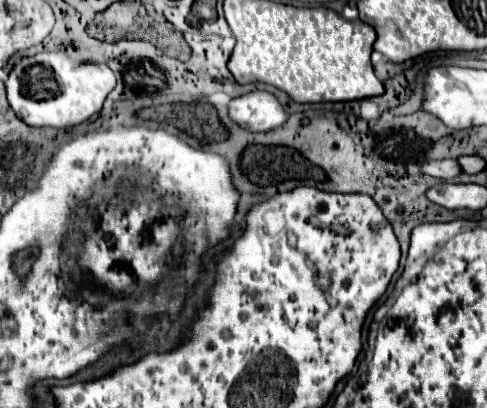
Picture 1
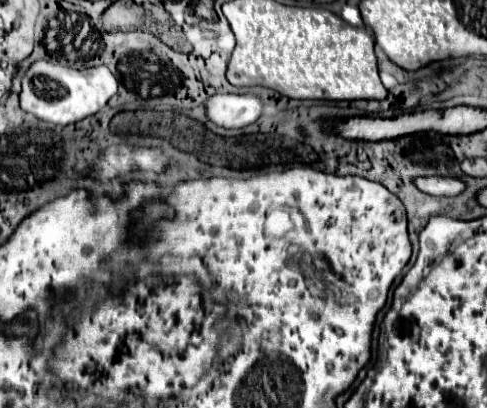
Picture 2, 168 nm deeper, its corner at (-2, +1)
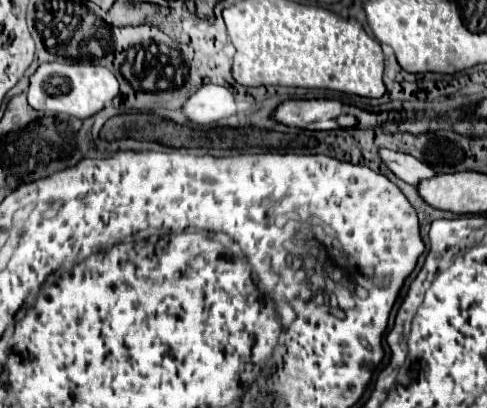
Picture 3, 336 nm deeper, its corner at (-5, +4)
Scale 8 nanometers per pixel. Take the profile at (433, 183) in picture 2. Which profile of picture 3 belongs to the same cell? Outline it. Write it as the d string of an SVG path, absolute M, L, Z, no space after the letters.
M382 148L378 154L380 154L382 162L384 162L400 180L404 180L404 182L408 182L408 184L414 184L414 186L416 186L420 180L434 176L432 168L428 168L426 164L422 164L420 160L416 160L416 158L410 156L410 154L394 152L394 150L388 150L388 148Z

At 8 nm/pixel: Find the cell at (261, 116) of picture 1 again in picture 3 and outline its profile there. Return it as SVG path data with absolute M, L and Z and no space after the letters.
M206 84L198 88L180 108L180 112L194 124L210 124L218 122L236 112L234 94L216 84Z

